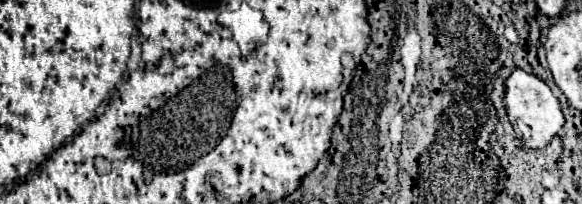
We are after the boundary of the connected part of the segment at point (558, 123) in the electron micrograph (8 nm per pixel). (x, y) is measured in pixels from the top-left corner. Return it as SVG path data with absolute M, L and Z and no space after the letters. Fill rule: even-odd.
M514 69L510 73L510 77L506 79L504 109L508 113L508 121L512 121L514 137L520 141L520 147L526 151L548 145L550 139L556 137L564 125L564 115L560 111L560 103L552 95L548 85L542 79L538 79L536 75L530 75L522 69Z

